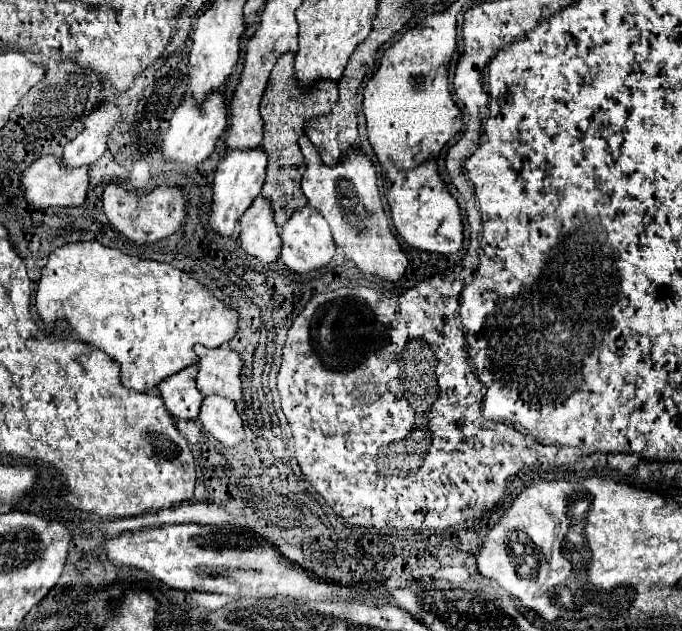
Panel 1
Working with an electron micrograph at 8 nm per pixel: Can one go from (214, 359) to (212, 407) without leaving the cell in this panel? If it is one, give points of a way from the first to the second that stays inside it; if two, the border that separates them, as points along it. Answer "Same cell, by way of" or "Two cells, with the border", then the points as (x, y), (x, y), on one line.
Two cells, with the border (204, 397), (217, 395), (218, 397), (228, 398), (230, 401), (235, 401), (236, 403)

